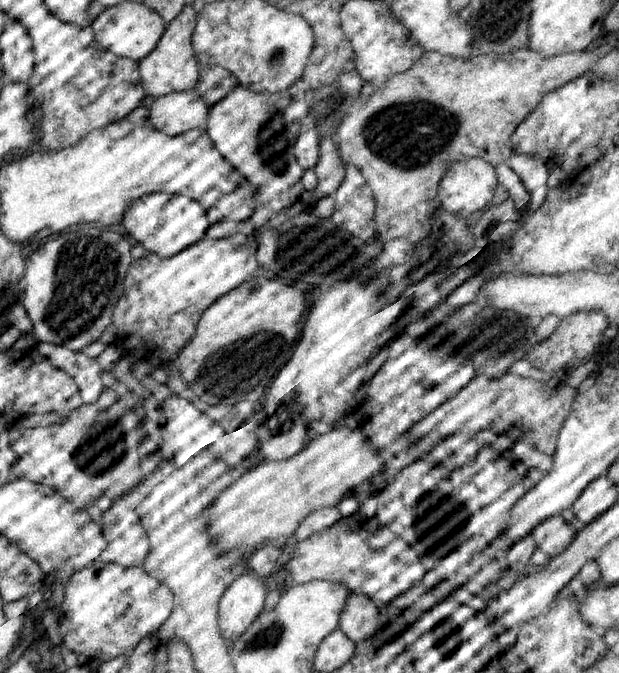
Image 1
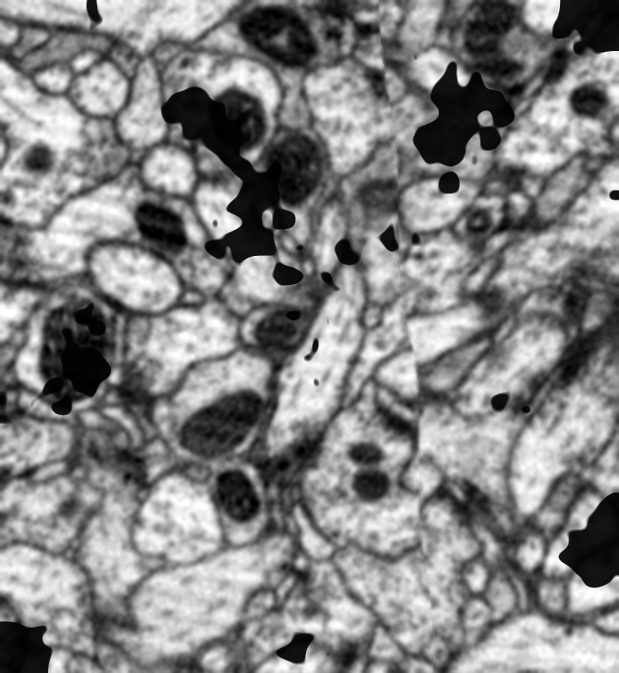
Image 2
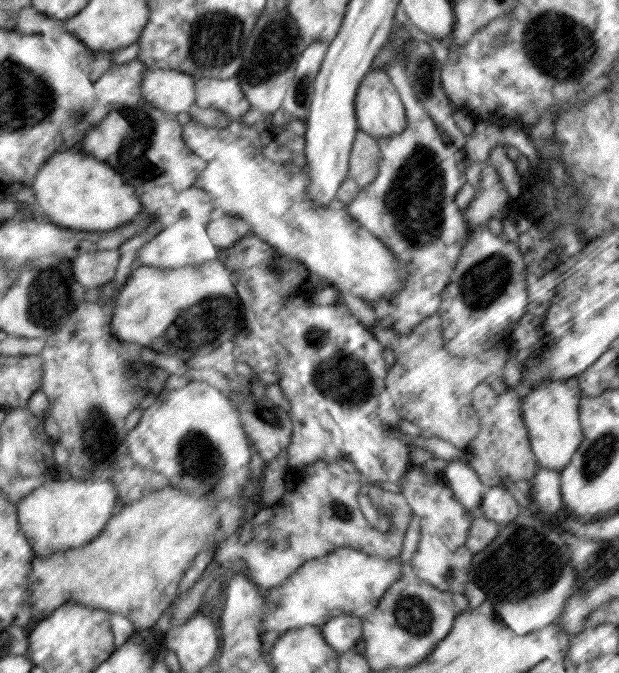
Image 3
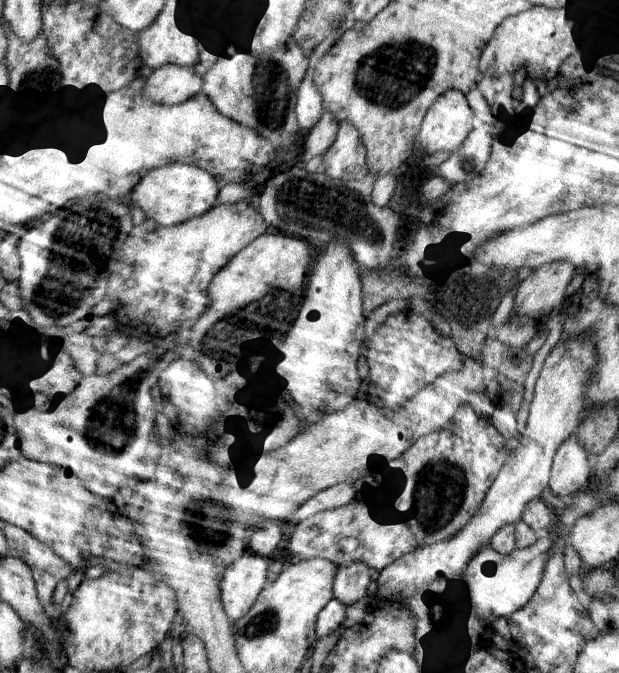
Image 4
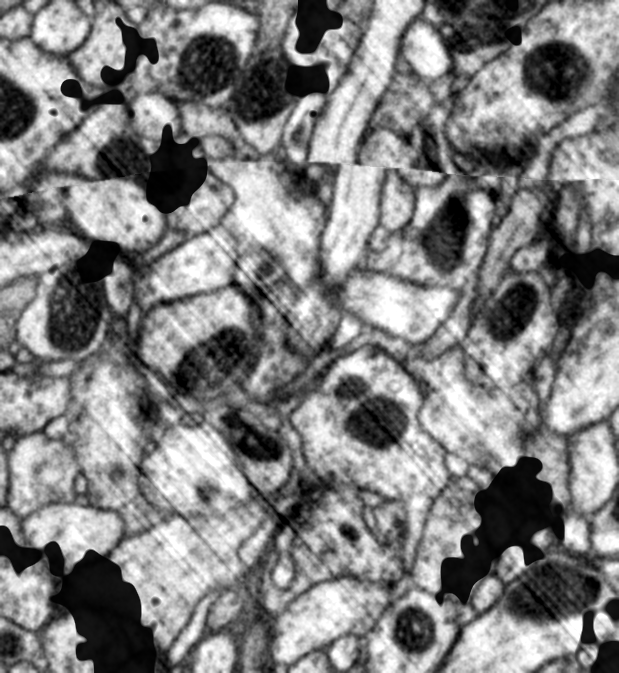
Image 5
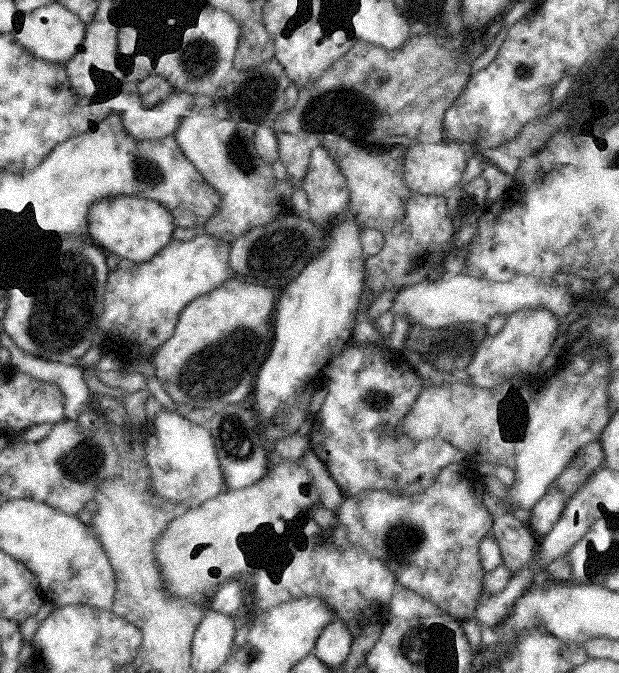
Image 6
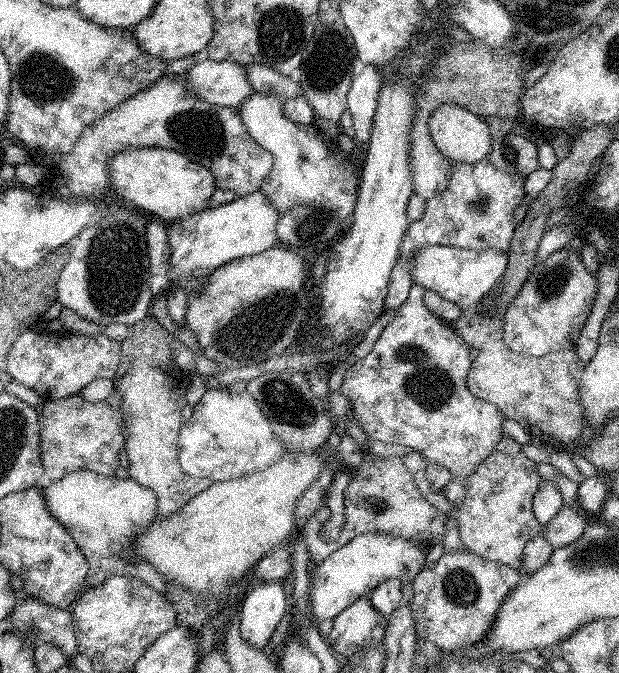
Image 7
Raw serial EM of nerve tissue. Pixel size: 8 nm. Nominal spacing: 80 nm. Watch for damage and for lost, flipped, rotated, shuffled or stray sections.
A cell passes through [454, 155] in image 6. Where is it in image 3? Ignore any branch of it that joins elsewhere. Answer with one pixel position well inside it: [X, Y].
[379, 110]

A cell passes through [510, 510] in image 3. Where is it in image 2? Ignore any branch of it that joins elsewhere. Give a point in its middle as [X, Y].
[529, 556]

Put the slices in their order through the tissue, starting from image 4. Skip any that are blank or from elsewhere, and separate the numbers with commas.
4, 1, 6, 2, 7, 5, 3

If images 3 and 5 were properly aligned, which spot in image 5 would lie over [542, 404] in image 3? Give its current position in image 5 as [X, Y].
[578, 440]

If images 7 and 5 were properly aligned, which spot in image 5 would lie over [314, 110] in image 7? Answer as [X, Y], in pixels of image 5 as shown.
[242, 145]

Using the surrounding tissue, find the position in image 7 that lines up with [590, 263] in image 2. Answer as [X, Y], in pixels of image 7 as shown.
[607, 219]

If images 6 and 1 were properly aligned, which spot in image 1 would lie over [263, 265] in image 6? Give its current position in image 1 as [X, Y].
[290, 267]

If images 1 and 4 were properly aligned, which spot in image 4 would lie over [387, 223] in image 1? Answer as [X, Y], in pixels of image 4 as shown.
[373, 164]

